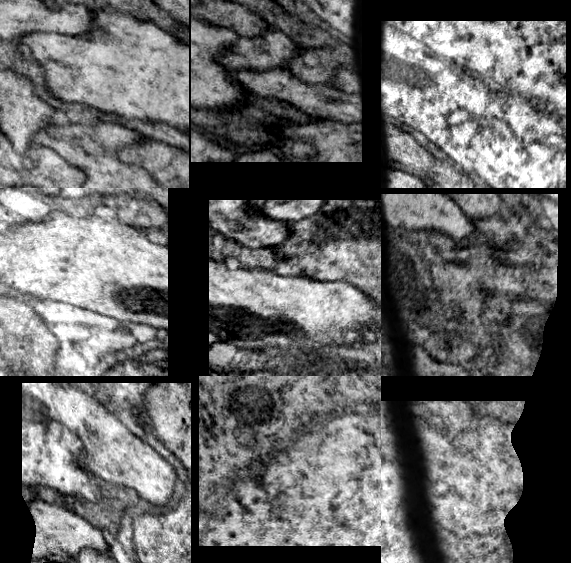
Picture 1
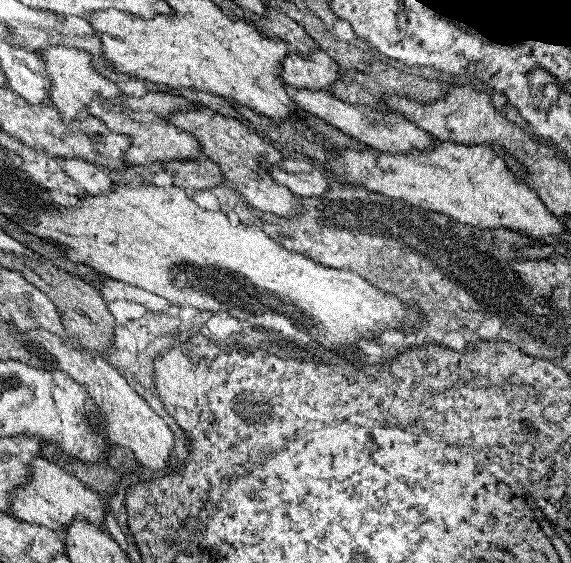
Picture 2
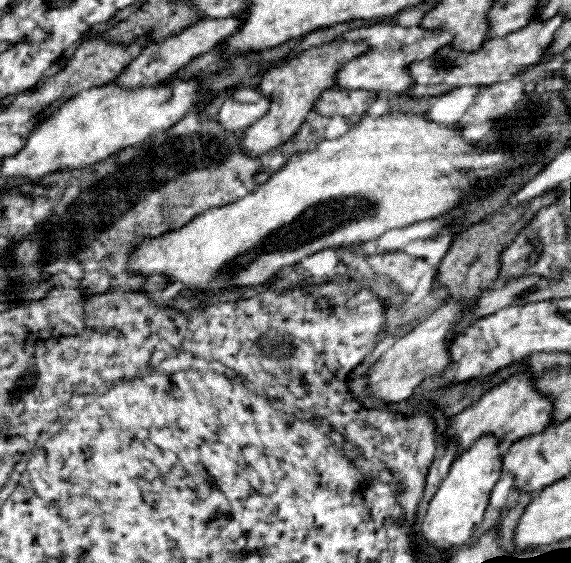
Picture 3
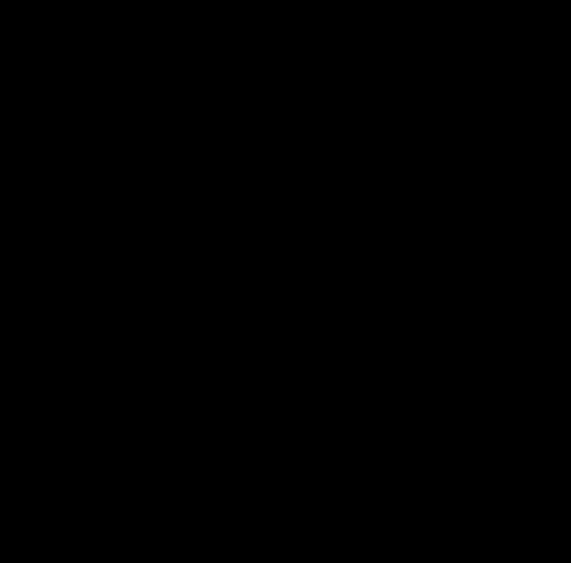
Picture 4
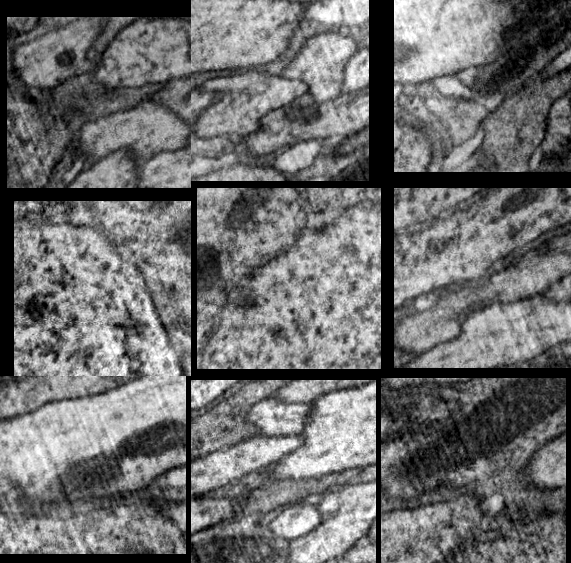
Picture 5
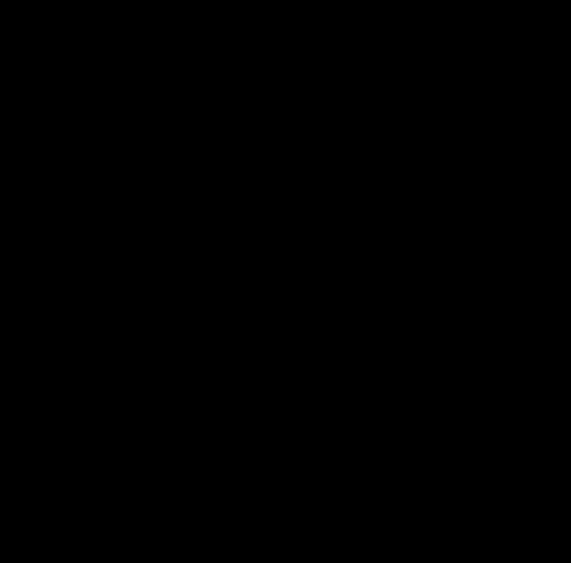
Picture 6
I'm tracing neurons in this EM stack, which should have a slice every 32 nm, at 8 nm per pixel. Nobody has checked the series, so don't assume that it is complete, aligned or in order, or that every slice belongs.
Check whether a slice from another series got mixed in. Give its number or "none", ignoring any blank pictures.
none

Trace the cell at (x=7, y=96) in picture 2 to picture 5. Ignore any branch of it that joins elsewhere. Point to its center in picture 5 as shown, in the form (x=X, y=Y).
(x=306, y=119)

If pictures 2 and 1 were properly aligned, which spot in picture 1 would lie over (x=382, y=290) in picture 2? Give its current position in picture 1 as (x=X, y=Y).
(x=375, y=293)

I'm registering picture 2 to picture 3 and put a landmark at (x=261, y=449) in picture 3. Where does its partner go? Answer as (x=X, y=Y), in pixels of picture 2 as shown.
(x=299, y=500)

